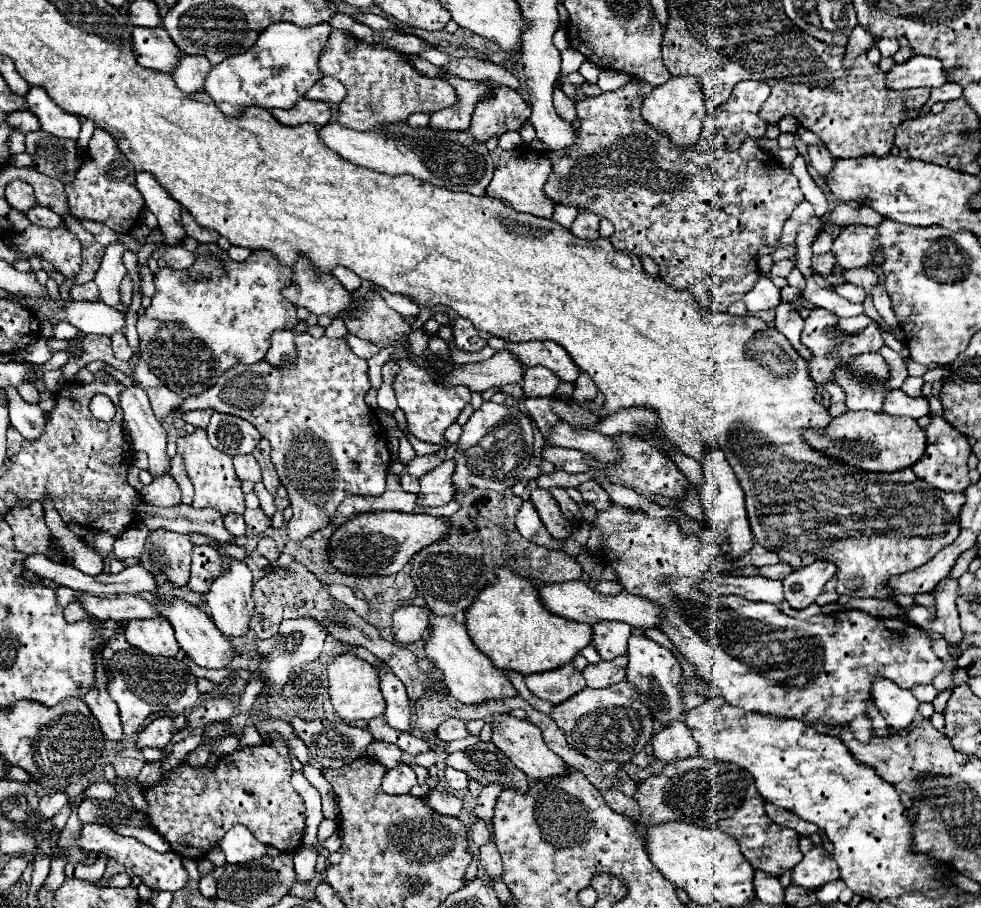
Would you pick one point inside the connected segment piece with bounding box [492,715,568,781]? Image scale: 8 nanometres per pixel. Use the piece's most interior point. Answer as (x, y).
(520, 741)

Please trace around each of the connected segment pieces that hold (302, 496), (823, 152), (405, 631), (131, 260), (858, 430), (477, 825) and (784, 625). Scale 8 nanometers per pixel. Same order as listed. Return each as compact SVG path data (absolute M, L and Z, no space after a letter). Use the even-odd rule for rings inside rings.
M300 333L296 335L296 349L298 359L292 363L292 367L276 371L276 367L268 367L266 361L232 367L222 377L218 377L218 385L210 387L202 395L186 397L184 405L178 409L178 413L190 409L214 409L242 417L252 421L260 435L270 441L274 469L280 477L280 483L286 487L290 507L294 509L294 517L286 525L290 541L302 541L314 531L326 527L334 519L338 505L348 495L382 495L386 485L384 477L390 467L390 451L386 447L384 427L378 423L376 413L364 403L364 395L370 389L366 361L356 357L344 339L314 339L308 333Z
M822 141L816 145L808 145L808 157L810 157L812 167L820 173L820 177L826 177L828 171L832 169L832 163L834 163L834 157L830 155L828 147Z
M402 605L394 611L394 639L402 645L414 643L424 637L428 625L430 625L430 611L426 607L418 605Z
M134 251L124 253L124 265L126 265L128 273L132 275L132 281L134 281L134 287L136 287L138 285L138 275L136 275L136 253Z
M846 411L822 431L834 441L834 445L818 445L818 429L808 429L804 439L828 457L876 473L894 473L912 467L926 449L926 431L910 417L890 417L874 411Z
M474 817L474 825L472 825L472 831L470 831L470 837L472 837L472 841L476 845L486 845L486 841L488 841L486 825L480 819L476 819L476 817Z
M612 505L608 511L598 513L598 519L592 525L588 549L612 563L626 591L648 597L652 603L664 609L660 631L666 633L676 649L696 665L700 677L712 681L728 703L746 711L800 719L808 725L820 721L830 727L850 727L860 743L868 743L874 737L874 727L868 717L872 681L876 677L884 677L904 689L912 689L914 685L932 683L936 671L942 667L942 661L932 651L932 639L926 635L926 631L916 625L908 625L904 619L880 619L862 611L838 611L800 621L784 615L770 603L754 603L734 595L718 599L700 595L700 591L696 591L696 583L702 581L702 573L710 569L712 559L720 553L712 543L704 543L694 535L682 535L674 517L650 519L644 511L632 515L630 509ZM662 575L672 575L674 581L660 583ZM742 667L750 667L750 675L742 675Z

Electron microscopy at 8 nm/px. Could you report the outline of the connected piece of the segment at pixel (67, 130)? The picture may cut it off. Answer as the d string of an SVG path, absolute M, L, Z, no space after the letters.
M30 87L26 101L28 101L28 109L40 119L44 131L64 139L78 139L80 119L58 107L44 89Z

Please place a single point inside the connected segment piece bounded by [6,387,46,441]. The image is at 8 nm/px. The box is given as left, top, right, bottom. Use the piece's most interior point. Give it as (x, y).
(29, 419)

